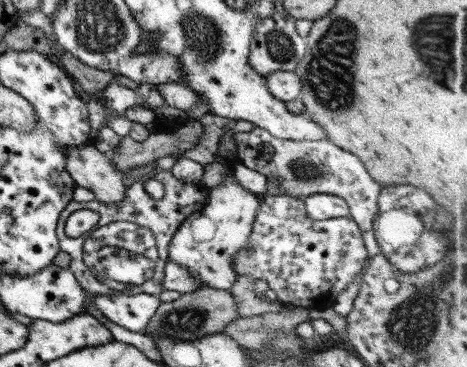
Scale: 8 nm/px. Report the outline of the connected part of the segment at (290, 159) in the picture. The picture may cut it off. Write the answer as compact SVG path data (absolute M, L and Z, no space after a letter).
M254 127L248 133L232 135L235 143L236 155L234 160L252 171L266 177L266 191L264 195L284 194L290 197L303 198L312 194L330 194L340 197L348 207L348 217L359 227L361 238L367 249L367 259L363 263L361 273L355 275L351 282L337 294L333 310L334 313L345 317L351 310L351 305L359 288L360 278L367 265L367 261L379 253L373 235L372 224L376 220L377 197L382 186L374 181L366 171L362 162L350 152L342 151L326 140L291 141L272 137L265 130Z

